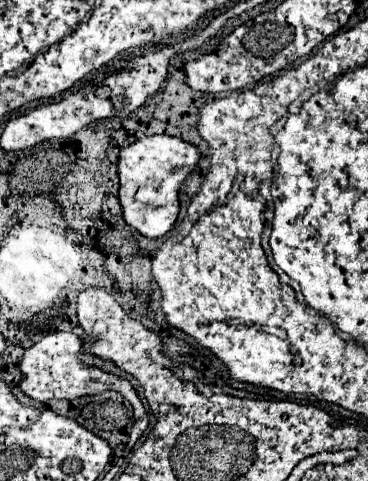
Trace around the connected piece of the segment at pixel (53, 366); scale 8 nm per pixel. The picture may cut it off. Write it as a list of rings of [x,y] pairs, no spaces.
[[[52,332],[46,334],[38,344],[28,348],[20,362],[20,390],[30,396],[36,402],[48,402],[52,398],[72,400],[80,396],[94,396],[106,390],[116,390],[132,404],[132,408],[142,406],[136,390],[130,386],[130,382],[124,382],[122,378],[108,374],[104,370],[98,370],[94,366],[86,366],[82,360],[82,340],[72,332]]]

